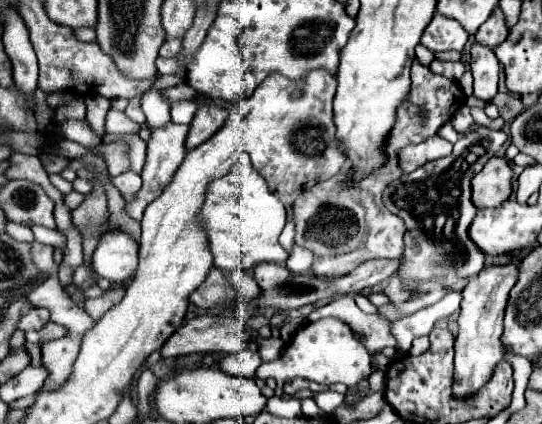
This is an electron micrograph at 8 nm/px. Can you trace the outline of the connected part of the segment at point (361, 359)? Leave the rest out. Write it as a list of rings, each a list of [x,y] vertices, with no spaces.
[[[326,317],[300,327],[290,339],[290,343],[286,343],[278,359],[264,361],[258,367],[254,379],[272,377],[276,379],[278,387],[284,387],[294,377],[304,377],[322,385],[346,383],[348,387],[354,387],[362,377],[368,377],[371,373],[371,356],[354,337],[350,327],[338,317]]]

